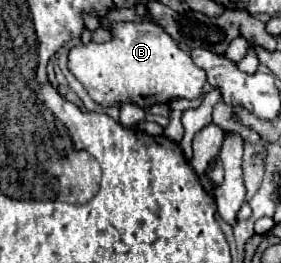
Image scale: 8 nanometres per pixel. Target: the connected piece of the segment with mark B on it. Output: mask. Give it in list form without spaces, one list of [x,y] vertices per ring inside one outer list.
[[[113,21],[109,25],[111,41],[105,43],[89,42],[79,44],[69,51],[69,69],[71,73],[83,83],[87,93],[93,97],[93,101],[101,105],[121,105],[121,103],[135,103],[143,109],[149,109],[151,105],[169,103],[171,99],[197,99],[203,91],[203,83],[207,81],[207,75],[203,69],[199,69],[191,55],[181,51],[179,45],[153,21]]]

